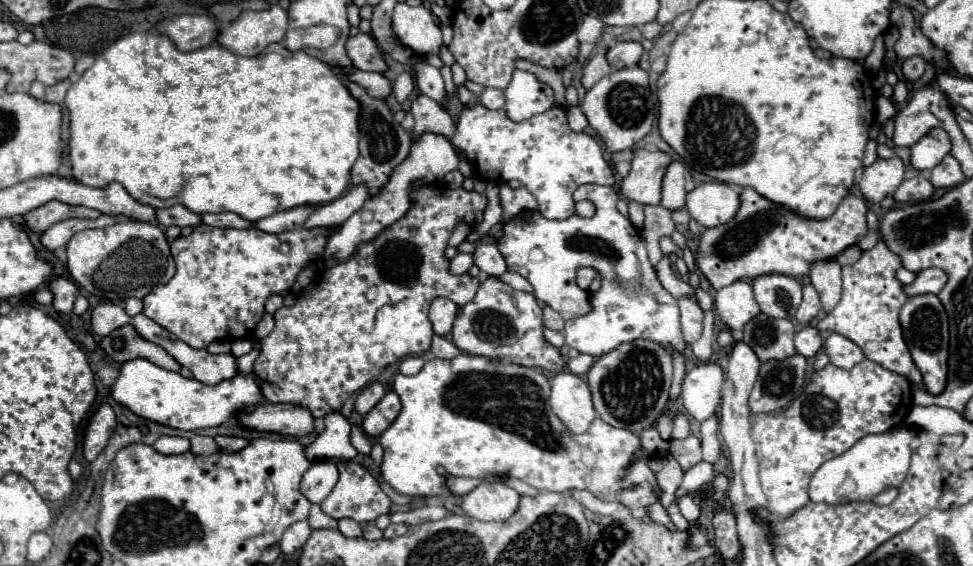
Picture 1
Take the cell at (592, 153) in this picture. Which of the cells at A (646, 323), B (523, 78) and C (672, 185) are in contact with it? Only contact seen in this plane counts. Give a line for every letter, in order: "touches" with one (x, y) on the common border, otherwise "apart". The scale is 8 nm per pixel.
A: touches (589, 183)
B: touches (527, 118)
C: apart

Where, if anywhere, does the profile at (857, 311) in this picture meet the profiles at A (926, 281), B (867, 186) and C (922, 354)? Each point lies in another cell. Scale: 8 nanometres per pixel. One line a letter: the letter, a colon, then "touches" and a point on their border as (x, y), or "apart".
A: touches (904, 291)
B: apart
C: touches (907, 346)

